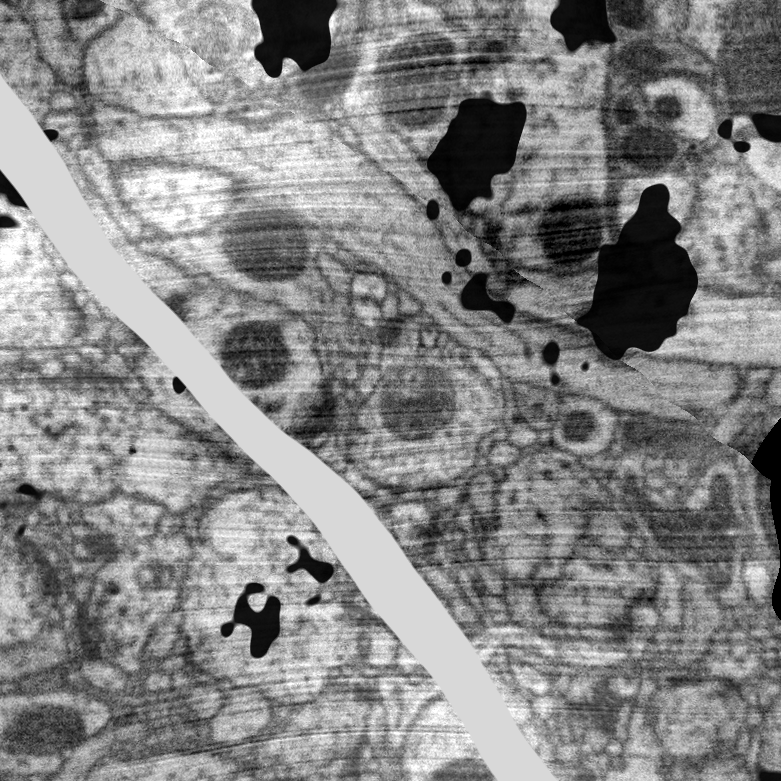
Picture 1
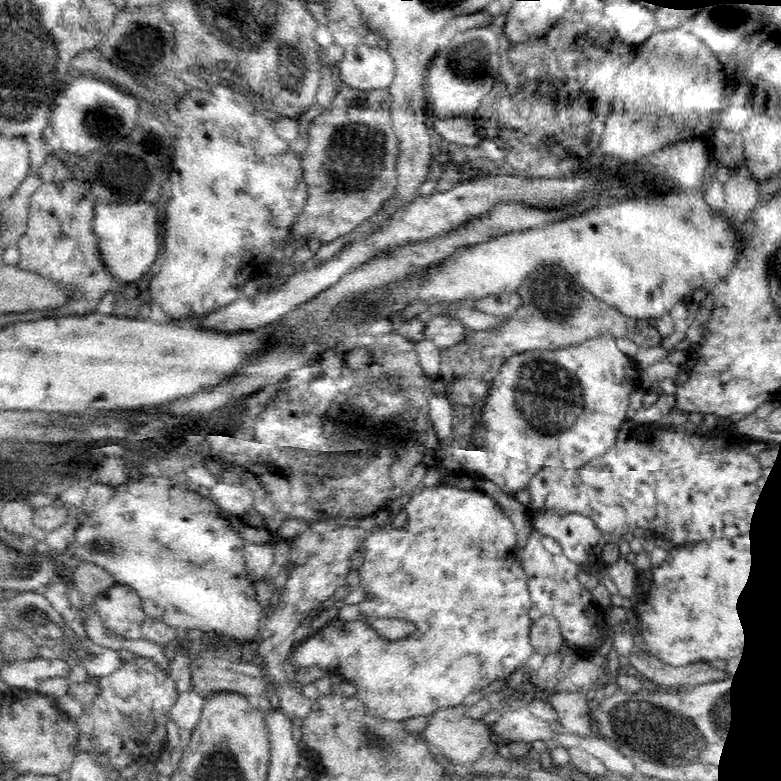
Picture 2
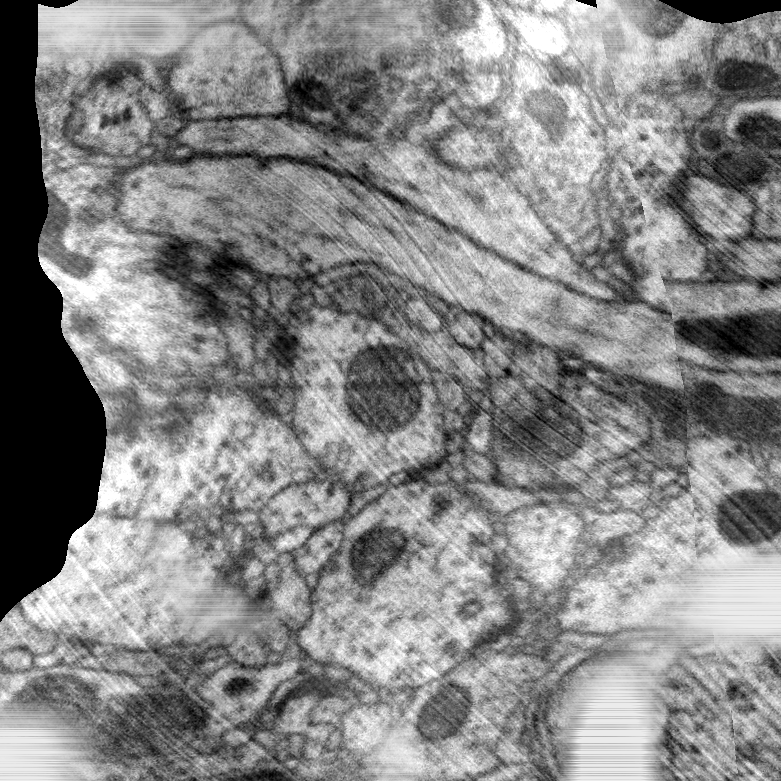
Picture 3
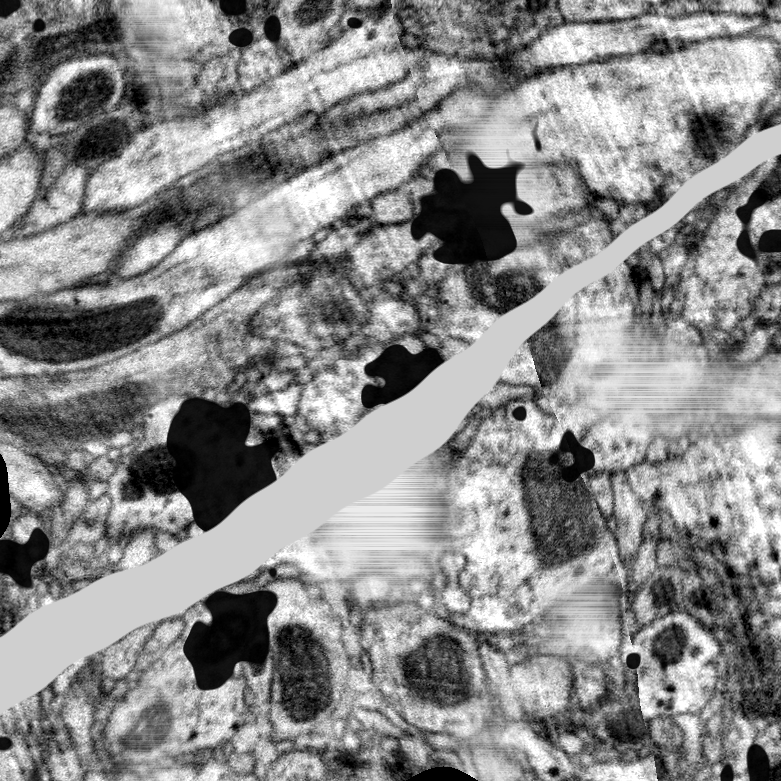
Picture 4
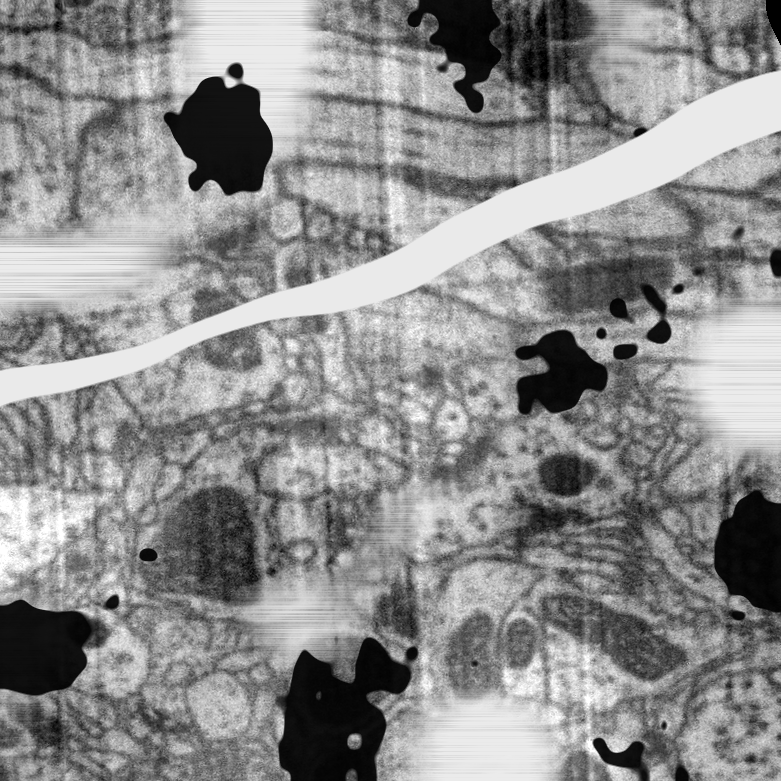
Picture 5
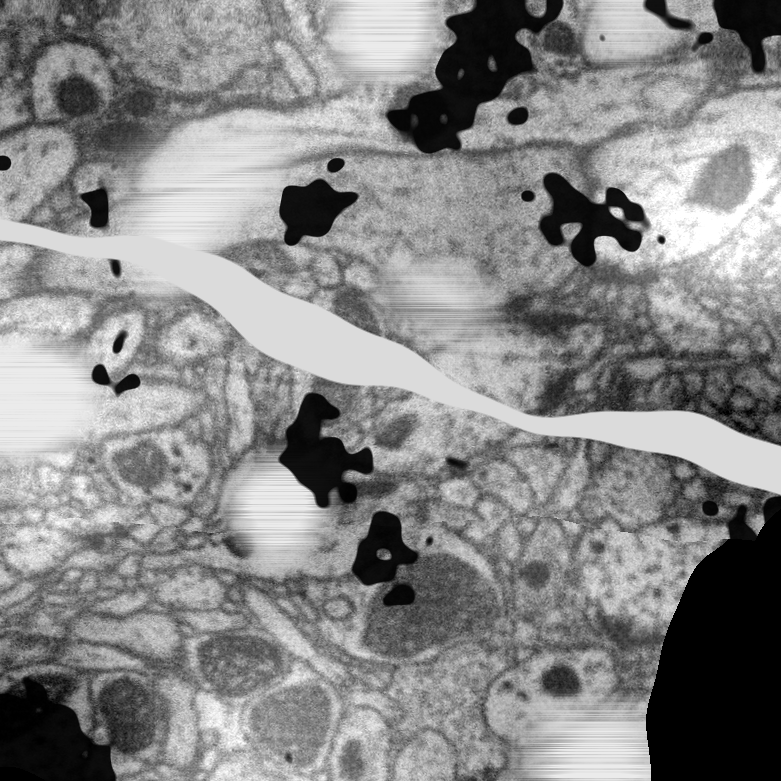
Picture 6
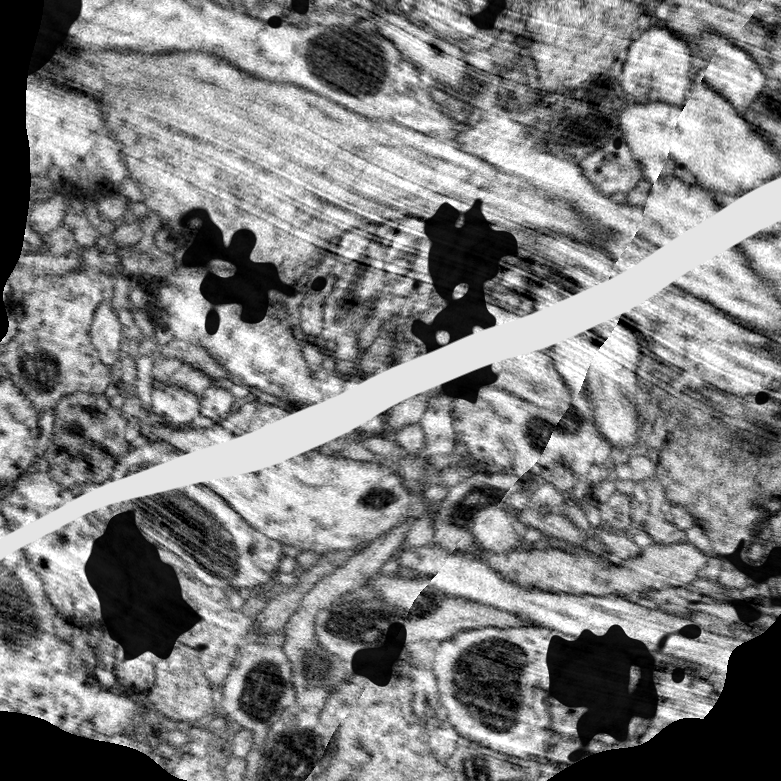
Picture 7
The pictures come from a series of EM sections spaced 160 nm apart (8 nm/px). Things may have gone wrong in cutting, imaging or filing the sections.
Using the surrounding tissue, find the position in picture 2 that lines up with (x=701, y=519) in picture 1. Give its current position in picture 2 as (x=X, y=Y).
(x=0, y=540)

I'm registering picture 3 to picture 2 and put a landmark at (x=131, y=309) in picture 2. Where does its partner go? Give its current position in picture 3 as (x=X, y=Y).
(x=737, y=270)

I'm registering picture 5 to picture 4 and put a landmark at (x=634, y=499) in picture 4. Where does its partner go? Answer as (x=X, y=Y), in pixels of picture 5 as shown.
(x=127, y=509)

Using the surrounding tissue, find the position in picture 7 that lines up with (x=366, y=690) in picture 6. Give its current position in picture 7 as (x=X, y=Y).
(x=249, y=628)

